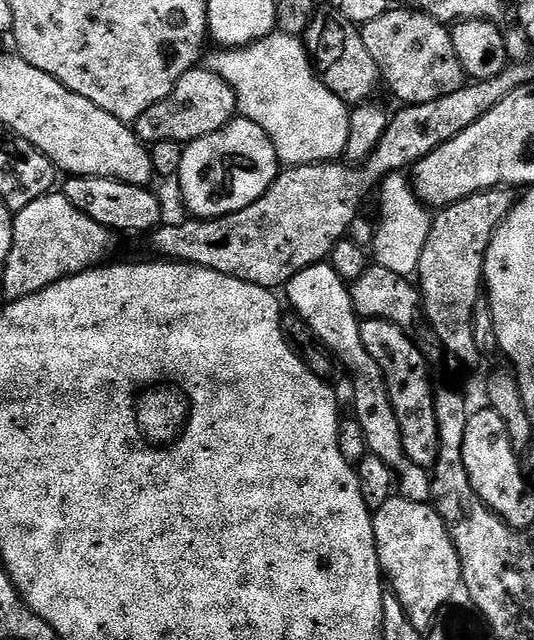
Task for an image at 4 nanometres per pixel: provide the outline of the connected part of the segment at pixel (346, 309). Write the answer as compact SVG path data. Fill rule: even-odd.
M322 263L299 271L299 275L292 277L284 286L283 293L293 304L292 312L305 320L309 330L331 350L343 373L349 376L349 385L353 388L352 416L359 427L363 427L370 454L383 459L383 463L393 469L400 496L415 503L426 503L433 492L430 470L411 463L411 459L407 459L407 451L403 451L403 435L399 432L399 419L395 419L395 407L391 407L391 395L387 395L383 371L379 371L379 363L375 363L363 343L362 318L357 316L349 290L350 286L337 276L333 264Z

